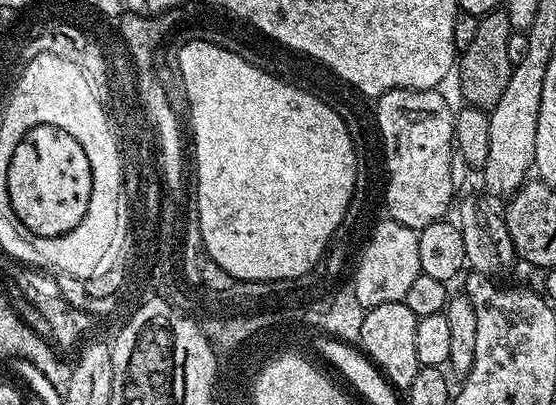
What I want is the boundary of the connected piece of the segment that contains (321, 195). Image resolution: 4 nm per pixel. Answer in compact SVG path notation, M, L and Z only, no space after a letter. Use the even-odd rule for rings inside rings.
M194 40L182 46L177 62L185 82L183 95L192 103L192 140L196 143L194 207L200 219L201 242L209 258L218 262L223 272L236 281L294 279L306 275L319 260L324 259L324 251L328 249L334 230L338 230L355 190L355 146L344 120L327 100L319 100L295 83L287 84L286 81L279 80L279 75L263 72L258 66L246 62L245 58L240 58L238 54L220 45L211 44L210 41Z

